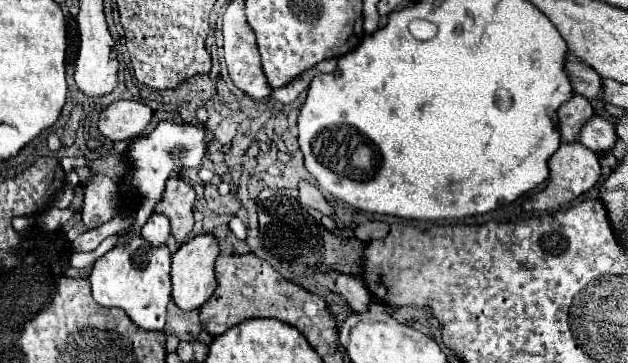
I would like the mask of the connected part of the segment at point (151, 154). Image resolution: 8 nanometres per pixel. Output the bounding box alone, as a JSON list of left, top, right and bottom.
[128,108,206,226]

